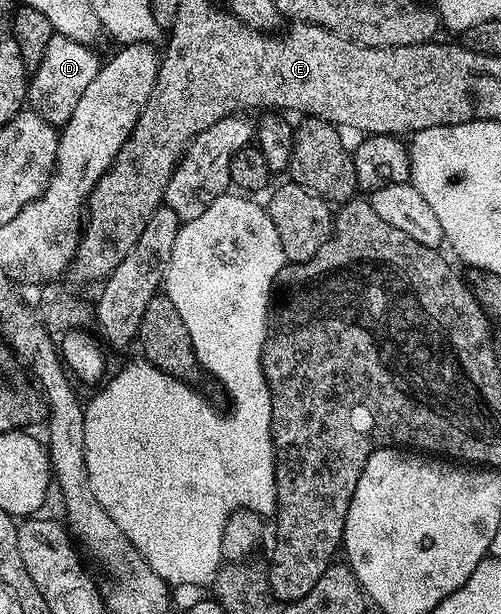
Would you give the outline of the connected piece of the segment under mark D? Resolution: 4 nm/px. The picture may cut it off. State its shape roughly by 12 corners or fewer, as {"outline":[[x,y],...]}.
{"outline":[[53,34],[26,100],[63,126],[102,60]]}

